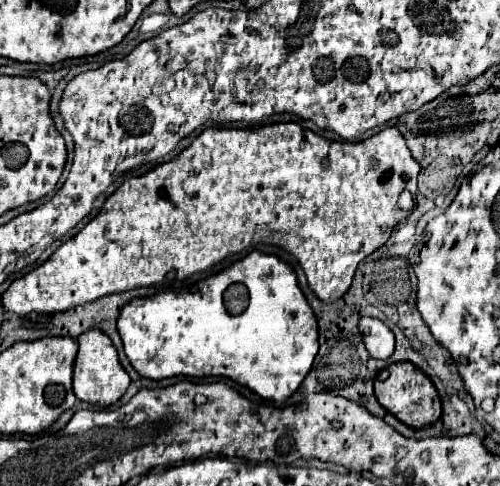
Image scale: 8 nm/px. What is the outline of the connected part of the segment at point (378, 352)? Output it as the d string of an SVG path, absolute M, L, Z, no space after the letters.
M361 317L359 333L363 335L365 347L373 359L387 359L395 349L393 331L375 317Z

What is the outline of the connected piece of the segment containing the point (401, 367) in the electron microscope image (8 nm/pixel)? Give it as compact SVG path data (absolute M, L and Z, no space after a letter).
M399 361L399 363L387 365L387 369L383 373L385 373L385 377L375 379L375 395L389 413L393 413L405 425L415 427L415 429L431 425L441 417L439 393L435 389L435 385L431 383L431 379L417 365L413 365L409 361Z

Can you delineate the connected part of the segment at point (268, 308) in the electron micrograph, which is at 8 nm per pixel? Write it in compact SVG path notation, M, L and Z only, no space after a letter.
M261 251L247 253L233 265L199 281L199 285L159 291L151 297L129 301L119 313L117 329L127 359L143 377L229 377L277 405L297 391L319 349L317 319L299 287L297 275L279 257Z

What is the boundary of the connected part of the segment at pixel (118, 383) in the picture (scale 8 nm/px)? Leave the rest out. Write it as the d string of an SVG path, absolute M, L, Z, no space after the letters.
M87 329L77 337L77 343L79 343L79 353L73 371L73 391L77 399L99 407L109 407L117 403L129 387L129 375L121 367L111 339L99 329Z

